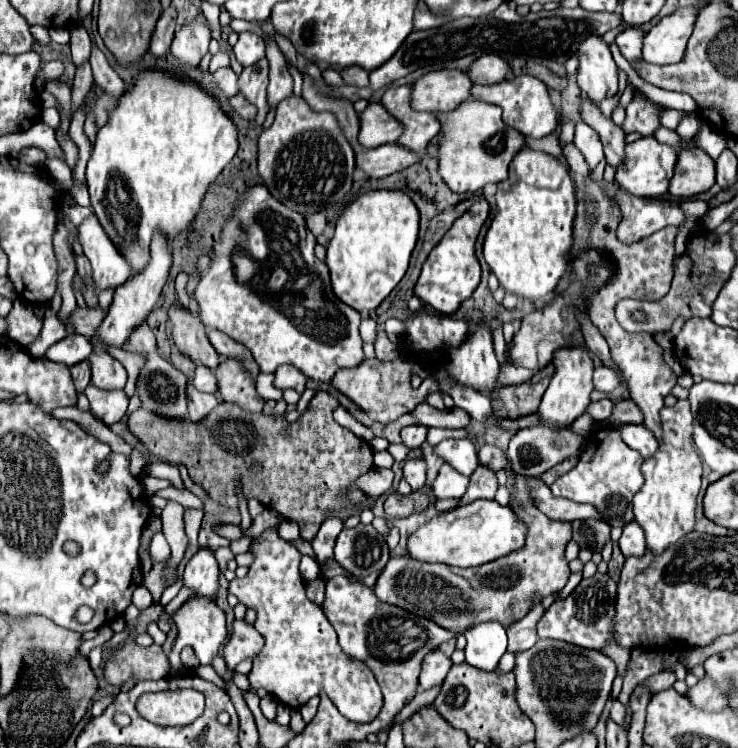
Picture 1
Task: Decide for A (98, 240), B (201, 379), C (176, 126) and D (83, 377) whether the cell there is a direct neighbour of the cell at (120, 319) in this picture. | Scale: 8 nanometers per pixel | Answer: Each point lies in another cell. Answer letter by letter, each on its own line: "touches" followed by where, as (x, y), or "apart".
A: touches (124, 281)
B: apart
C: touches (149, 246)
D: apart

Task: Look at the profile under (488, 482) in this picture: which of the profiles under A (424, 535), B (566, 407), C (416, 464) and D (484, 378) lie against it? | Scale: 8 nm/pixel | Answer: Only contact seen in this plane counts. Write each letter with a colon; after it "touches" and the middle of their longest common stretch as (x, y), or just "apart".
A: touches (476, 499)
B: apart
C: apart
D: apart

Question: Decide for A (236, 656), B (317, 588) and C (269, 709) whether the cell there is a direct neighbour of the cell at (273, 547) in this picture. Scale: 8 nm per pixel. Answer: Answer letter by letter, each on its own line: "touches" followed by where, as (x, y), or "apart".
A: touches (262, 638)
B: touches (308, 597)
C: touches (275, 696)

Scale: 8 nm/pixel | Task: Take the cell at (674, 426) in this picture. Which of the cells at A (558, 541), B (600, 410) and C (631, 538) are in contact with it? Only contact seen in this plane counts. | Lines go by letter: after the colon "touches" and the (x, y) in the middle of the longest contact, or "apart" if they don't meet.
A: apart
B: apart
C: touches (643, 531)

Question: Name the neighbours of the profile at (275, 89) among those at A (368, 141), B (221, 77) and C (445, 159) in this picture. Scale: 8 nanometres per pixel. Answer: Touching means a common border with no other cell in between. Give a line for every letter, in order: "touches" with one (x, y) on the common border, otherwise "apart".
A: apart
B: apart
C: apart

